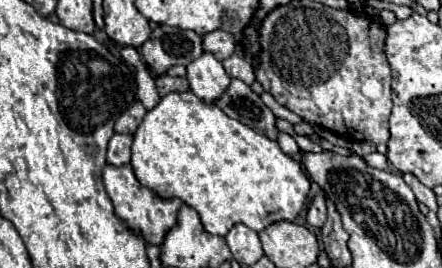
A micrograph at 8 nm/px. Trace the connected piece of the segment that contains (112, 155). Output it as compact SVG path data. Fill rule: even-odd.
M113 135L109 141L109 149L107 149L107 163L113 167L121 167L129 163L131 157L131 143L133 143L133 135Z

